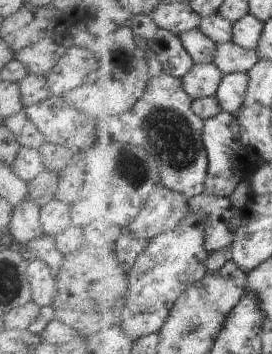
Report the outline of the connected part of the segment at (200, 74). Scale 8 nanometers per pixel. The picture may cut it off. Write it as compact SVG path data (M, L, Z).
M196 63L195 68L183 79L184 89L194 100L203 97L216 97L225 73L215 63Z

